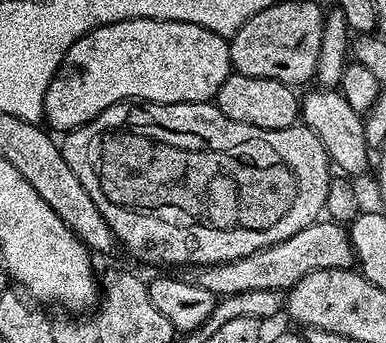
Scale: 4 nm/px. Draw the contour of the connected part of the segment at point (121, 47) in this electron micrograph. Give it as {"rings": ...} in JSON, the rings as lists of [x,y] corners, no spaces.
{"rings":[[[129,19],[109,23],[105,27],[89,30],[81,39],[77,39],[77,43],[73,43],[73,47],[69,47],[65,59],[55,72],[55,78],[49,83],[49,91],[45,91],[43,116],[47,125],[51,124],[53,128],[60,129],[60,134],[66,135],[114,105],[172,105],[211,101],[231,72],[231,47],[228,38],[203,29],[197,23],[157,19]]]}

